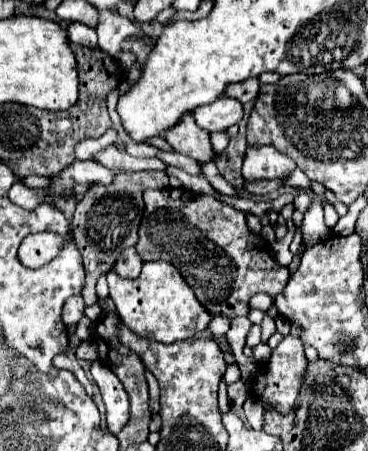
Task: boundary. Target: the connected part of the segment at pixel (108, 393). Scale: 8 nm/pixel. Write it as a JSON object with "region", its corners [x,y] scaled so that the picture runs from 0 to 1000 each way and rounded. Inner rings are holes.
{"region":[[[255,798],[245,812],[250,838],[272,860],[283,900],[288,900],[288,940],[304,962],[326,958],[326,949],[348,936],[348,874],[337,856],[315,838],[315,829],[272,798]]]}

